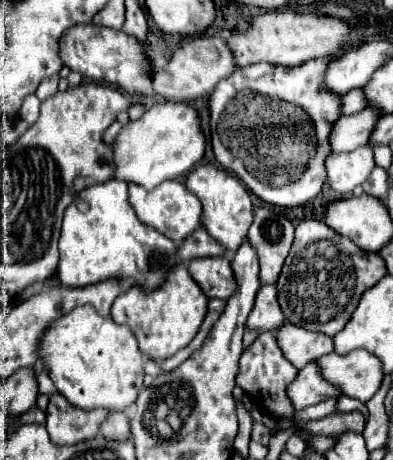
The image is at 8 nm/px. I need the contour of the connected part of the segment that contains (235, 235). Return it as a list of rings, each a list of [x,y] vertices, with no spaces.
[[[199,164],[193,168],[185,180],[185,188],[195,194],[201,204],[203,204],[203,226],[205,230],[219,240],[229,252],[235,252],[239,244],[247,238],[247,230],[253,222],[253,204],[251,204],[251,194],[243,186],[243,182],[229,174],[223,168],[217,168],[213,164]]]

